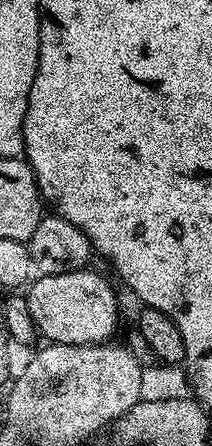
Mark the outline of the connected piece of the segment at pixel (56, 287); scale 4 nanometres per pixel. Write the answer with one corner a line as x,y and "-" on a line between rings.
81,270
62,273
59,276
39,275
38,280
29,285
30,292
25,293
28,310
32,314
32,322
39,333
47,337
47,341
55,344
105,344
111,339
114,327
118,324
118,300
110,289
110,284
98,272

